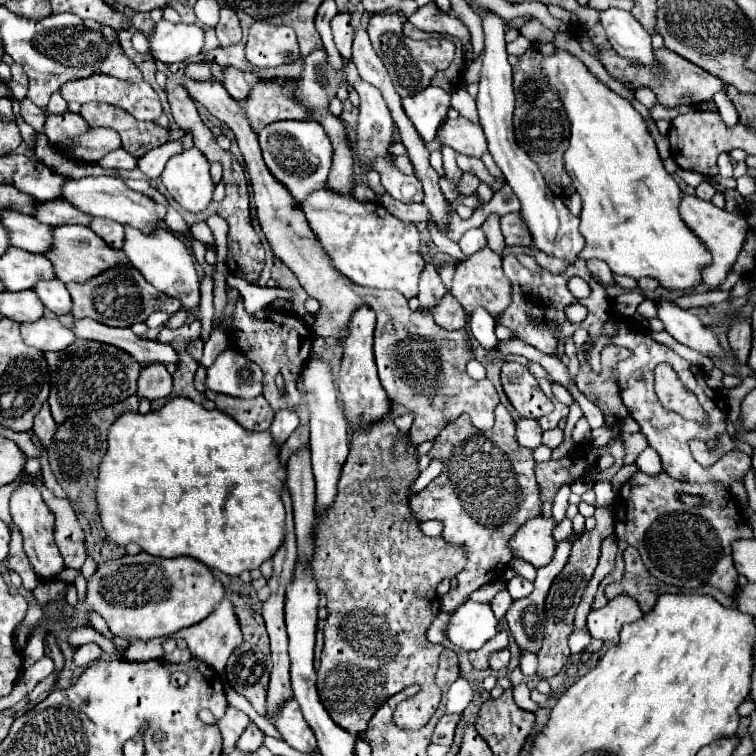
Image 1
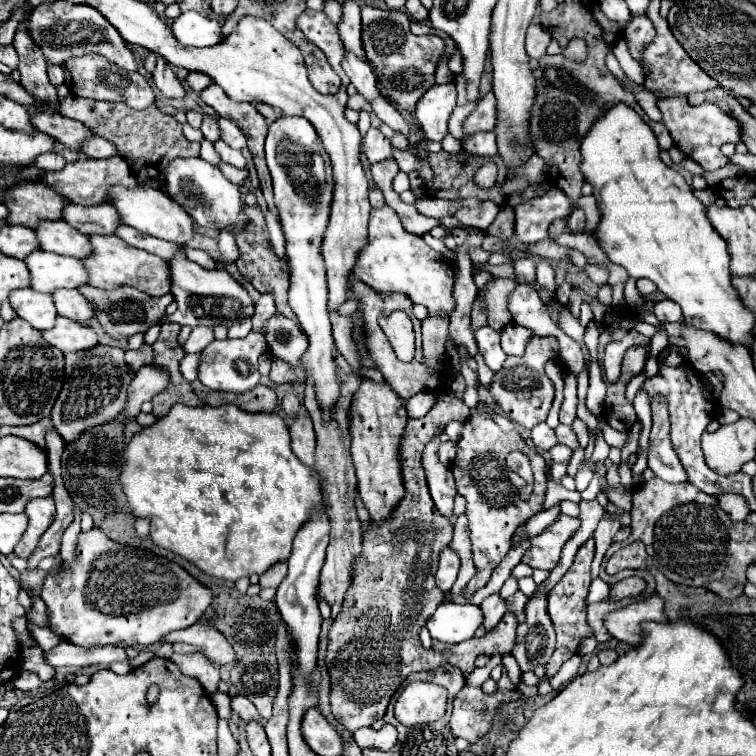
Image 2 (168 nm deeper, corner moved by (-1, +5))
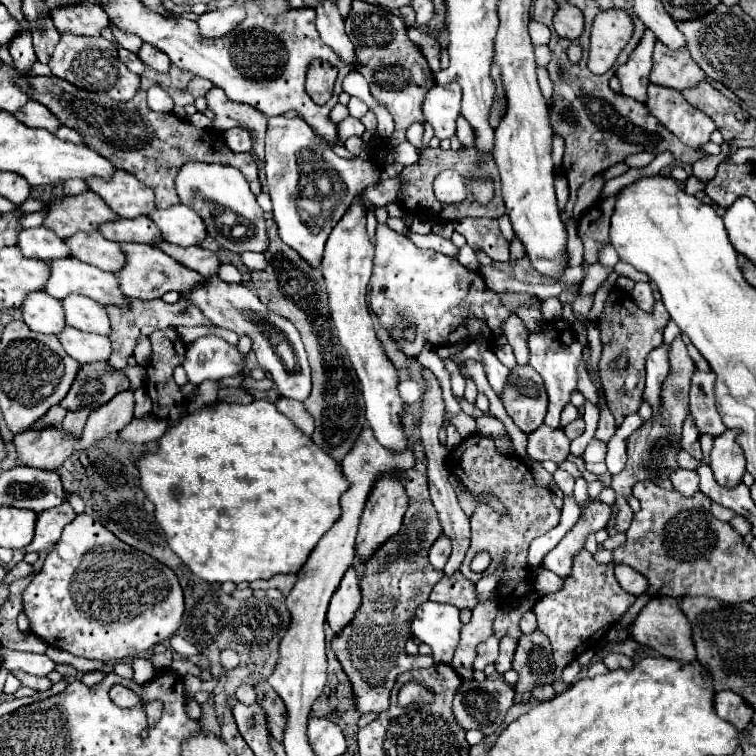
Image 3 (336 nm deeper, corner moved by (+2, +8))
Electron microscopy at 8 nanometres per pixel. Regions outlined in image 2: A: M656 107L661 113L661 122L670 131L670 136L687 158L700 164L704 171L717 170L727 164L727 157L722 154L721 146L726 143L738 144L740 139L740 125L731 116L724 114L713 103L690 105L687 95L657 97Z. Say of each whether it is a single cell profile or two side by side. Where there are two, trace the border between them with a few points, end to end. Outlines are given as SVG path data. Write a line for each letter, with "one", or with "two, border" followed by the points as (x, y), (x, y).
A: one

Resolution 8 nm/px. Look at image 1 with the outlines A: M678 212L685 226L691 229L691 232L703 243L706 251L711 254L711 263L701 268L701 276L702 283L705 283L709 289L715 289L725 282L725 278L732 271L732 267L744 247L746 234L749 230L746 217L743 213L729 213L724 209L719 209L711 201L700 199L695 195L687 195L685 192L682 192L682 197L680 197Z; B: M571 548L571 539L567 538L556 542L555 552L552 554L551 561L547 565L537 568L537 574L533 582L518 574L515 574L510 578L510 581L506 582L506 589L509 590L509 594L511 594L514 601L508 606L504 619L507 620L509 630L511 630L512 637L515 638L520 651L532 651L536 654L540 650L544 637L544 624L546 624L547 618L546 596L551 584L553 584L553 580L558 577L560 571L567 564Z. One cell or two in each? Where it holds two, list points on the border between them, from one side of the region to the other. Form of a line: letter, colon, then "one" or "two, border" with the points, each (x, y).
A: one
B: two, border (533, 582), (532, 590), (527, 596), (514, 600)

